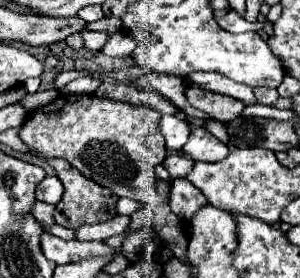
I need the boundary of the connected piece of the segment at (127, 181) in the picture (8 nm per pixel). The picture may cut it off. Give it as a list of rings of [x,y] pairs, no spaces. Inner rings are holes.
[[[59,95],[53,103],[27,113],[19,139],[31,153],[41,157],[61,157],[79,173],[111,189],[119,197],[137,199],[155,213],[155,231],[167,243],[173,257],[187,261],[185,223],[171,213],[167,201],[157,193],[153,169],[167,155],[165,139],[159,129],[161,113],[143,105],[123,103],[99,95]]]

